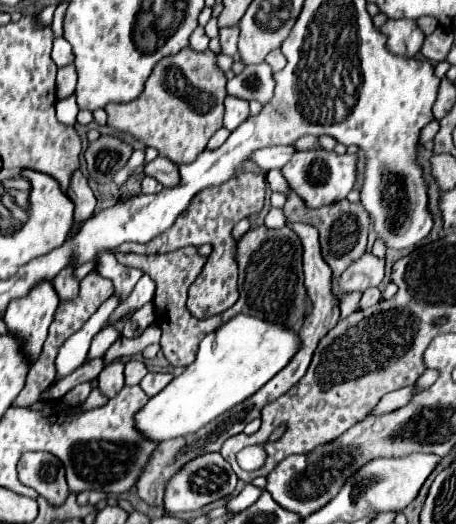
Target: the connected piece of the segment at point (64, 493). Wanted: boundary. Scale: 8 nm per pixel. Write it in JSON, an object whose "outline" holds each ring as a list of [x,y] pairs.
{"outline":[[[25,453],[19,461],[19,481],[27,487],[33,487],[55,507],[63,505],[71,493],[65,481],[65,469],[51,453]]]}

